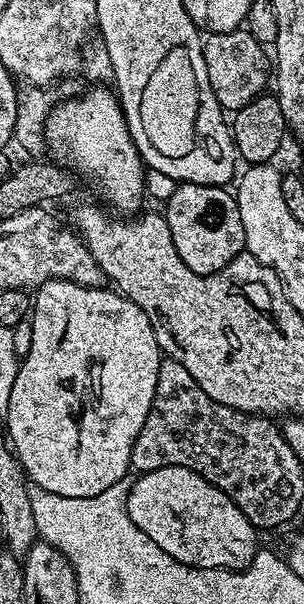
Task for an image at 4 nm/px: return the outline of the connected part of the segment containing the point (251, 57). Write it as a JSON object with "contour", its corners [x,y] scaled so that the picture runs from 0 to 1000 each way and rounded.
{"contour":[[[803,48],[717,58],[691,56],[684,63],[668,71],[668,101],[681,108],[694,147],[730,184],[776,187],[875,149],[872,136],[882,131],[888,136],[891,131],[888,93],[865,73],[839,68],[839,61],[826,61],[826,55]]]}

